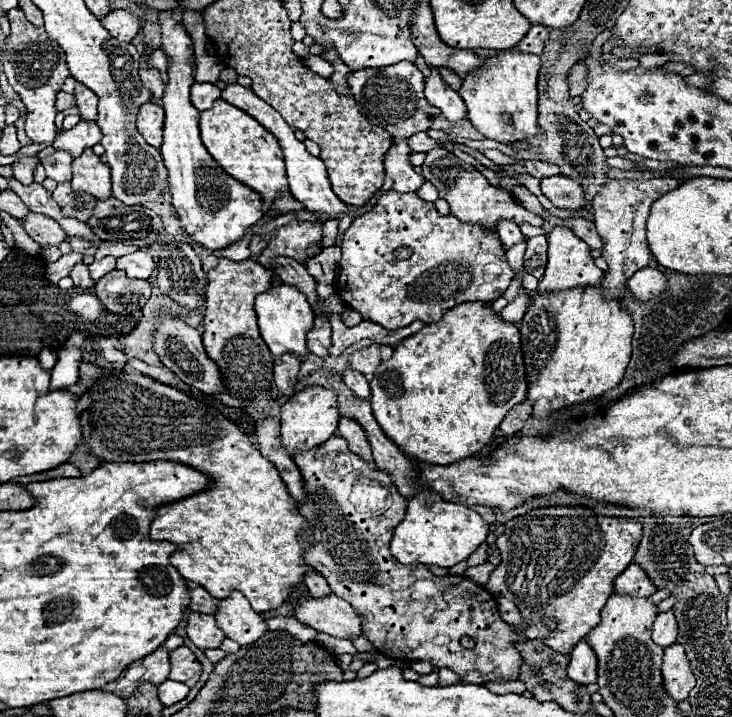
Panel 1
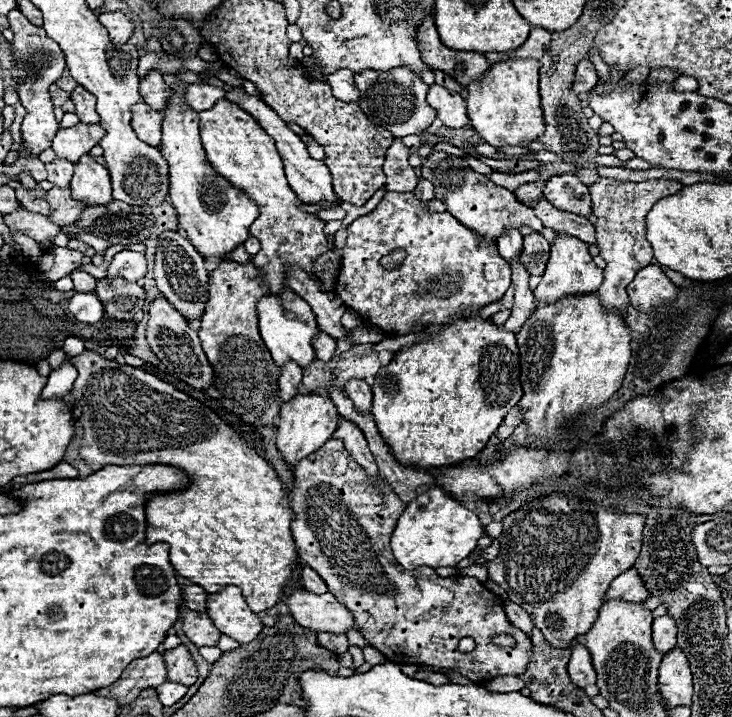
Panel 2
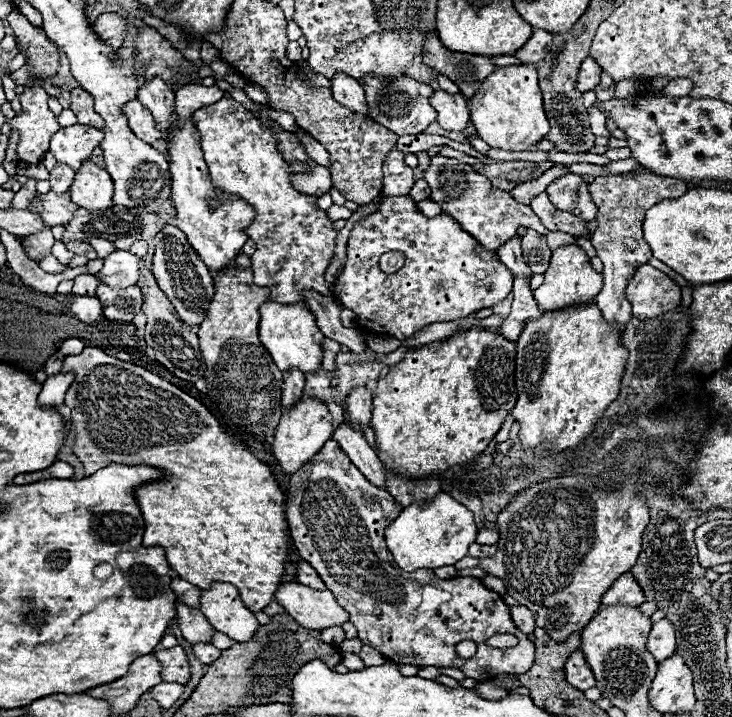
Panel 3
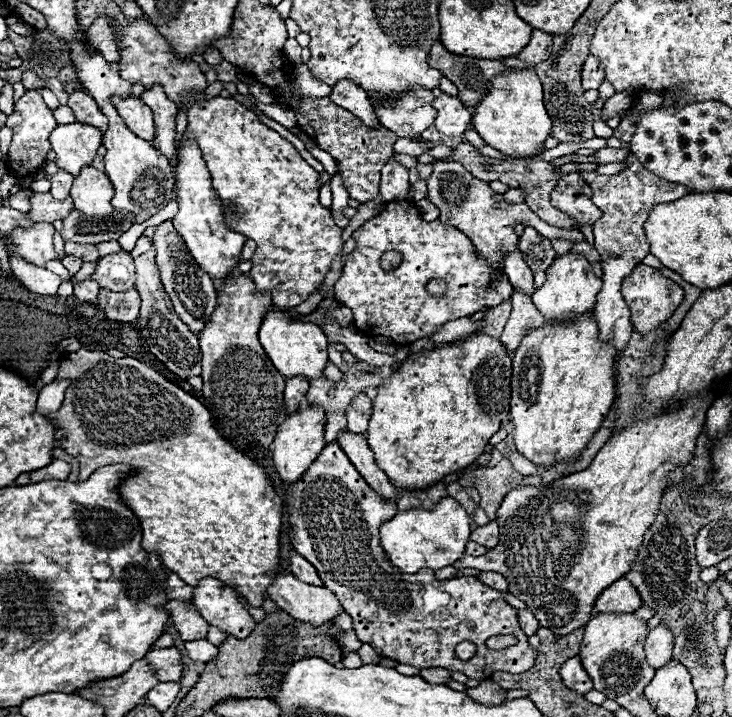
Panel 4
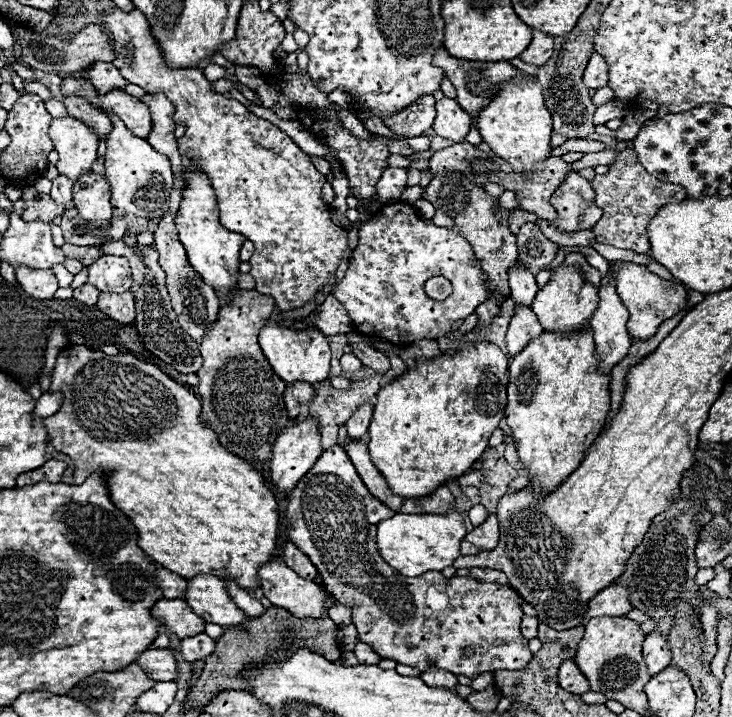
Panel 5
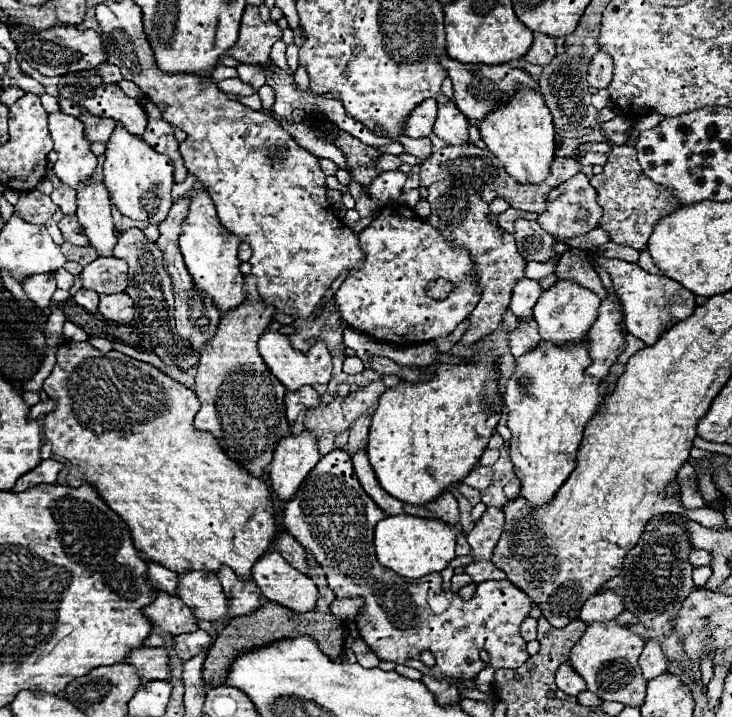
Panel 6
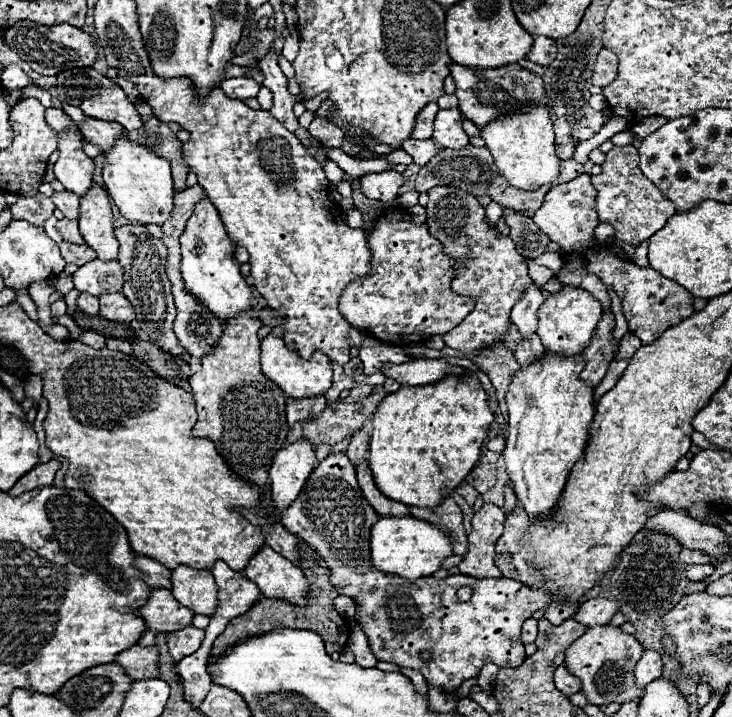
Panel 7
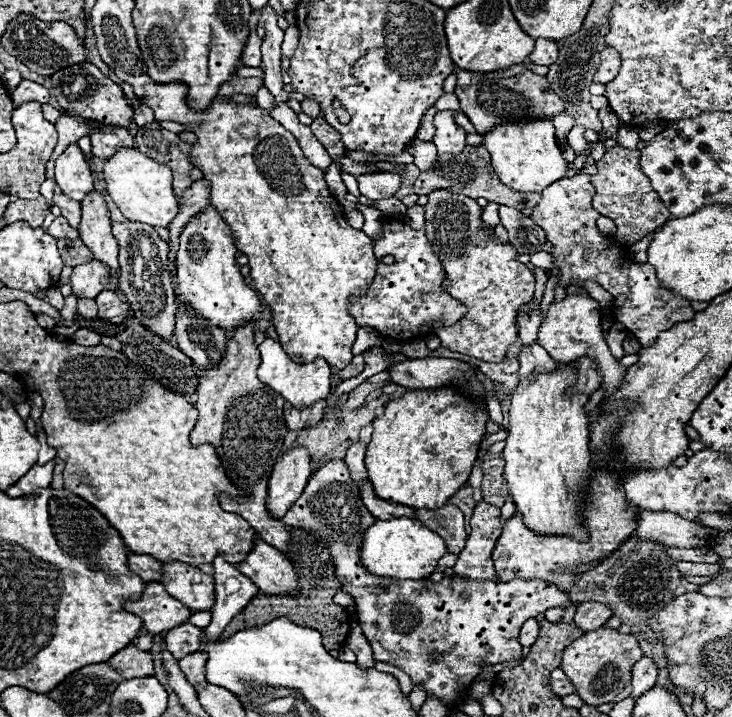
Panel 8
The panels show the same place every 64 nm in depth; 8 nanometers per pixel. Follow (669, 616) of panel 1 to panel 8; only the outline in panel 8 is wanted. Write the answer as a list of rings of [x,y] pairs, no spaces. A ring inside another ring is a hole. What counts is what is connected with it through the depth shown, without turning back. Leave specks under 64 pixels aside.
[[[642,656],[632,668],[632,696],[638,698],[656,684],[658,666],[650,656]]]

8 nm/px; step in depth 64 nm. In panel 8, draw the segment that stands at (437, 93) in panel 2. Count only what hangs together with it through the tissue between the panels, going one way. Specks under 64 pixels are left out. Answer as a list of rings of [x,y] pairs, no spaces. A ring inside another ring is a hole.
[[[442,110],[436,112],[434,116],[434,126],[436,126],[436,134],[434,134],[434,144],[438,148],[438,154],[460,154],[466,146],[466,132],[464,128],[460,128],[454,120],[456,110]]]

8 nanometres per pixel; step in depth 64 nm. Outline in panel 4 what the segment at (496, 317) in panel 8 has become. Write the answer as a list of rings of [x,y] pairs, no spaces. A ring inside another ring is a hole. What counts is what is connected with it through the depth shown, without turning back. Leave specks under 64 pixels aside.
[[[436,160],[434,172],[426,182],[428,182],[428,200],[438,206],[440,220],[462,230],[474,242],[476,250],[480,250],[480,254],[496,268],[502,268],[504,254],[514,250],[516,246],[516,234],[514,234],[516,224],[528,224],[548,239],[570,238],[574,242],[584,240],[584,234],[580,230],[558,230],[542,222],[526,204],[504,202],[502,194],[496,194],[488,182],[478,182],[478,178],[474,178],[458,162]]]

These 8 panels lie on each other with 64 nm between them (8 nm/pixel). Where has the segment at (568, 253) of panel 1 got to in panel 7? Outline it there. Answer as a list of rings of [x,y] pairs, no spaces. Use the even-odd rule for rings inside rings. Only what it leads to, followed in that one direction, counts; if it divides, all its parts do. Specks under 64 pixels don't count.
[[[562,286],[560,292],[546,294],[542,306],[538,308],[536,334],[540,336],[542,344],[550,352],[556,352],[562,356],[574,356],[574,354],[580,354],[590,344],[594,336],[594,328],[600,322],[600,316],[602,316],[602,306],[588,290],[582,290],[576,286]]]

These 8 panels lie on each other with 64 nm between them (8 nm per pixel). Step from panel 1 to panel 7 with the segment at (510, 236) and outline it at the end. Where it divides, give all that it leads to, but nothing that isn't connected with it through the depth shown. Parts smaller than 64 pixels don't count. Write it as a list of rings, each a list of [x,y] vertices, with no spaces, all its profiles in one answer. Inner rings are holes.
[[[530,284],[524,292],[522,298],[514,304],[512,308],[512,322],[518,326],[518,332],[522,336],[530,336],[532,332],[536,332],[536,324],[538,324],[538,308],[544,300],[544,294],[540,292],[540,288],[536,284]]]

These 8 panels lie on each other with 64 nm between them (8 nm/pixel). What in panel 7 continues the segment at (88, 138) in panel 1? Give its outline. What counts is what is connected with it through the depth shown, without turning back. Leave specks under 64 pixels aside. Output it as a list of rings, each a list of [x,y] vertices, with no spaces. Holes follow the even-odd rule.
[[[48,108],[46,120],[58,138],[60,158],[54,164],[54,174],[66,190],[82,196],[92,186],[94,172],[94,160],[82,150],[82,132],[60,108]]]

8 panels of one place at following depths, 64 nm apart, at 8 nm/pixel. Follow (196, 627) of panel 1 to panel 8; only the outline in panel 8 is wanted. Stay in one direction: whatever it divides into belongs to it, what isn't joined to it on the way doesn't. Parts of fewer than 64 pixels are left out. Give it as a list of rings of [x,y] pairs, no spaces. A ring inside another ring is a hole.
[[[158,582],[146,584],[144,596],[138,602],[126,602],[124,610],[130,610],[132,614],[140,616],[144,622],[144,628],[152,634],[168,632],[184,624],[192,614],[184,604],[172,598],[166,592],[166,588]]]

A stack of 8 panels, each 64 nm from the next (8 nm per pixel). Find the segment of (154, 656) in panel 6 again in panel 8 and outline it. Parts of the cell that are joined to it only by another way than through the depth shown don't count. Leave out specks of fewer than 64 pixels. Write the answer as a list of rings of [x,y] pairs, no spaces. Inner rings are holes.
[[[126,646],[118,654],[114,654],[108,660],[110,666],[118,668],[118,672],[130,680],[130,678],[144,678],[144,676],[154,676],[154,658],[150,652],[142,652],[136,646]]]

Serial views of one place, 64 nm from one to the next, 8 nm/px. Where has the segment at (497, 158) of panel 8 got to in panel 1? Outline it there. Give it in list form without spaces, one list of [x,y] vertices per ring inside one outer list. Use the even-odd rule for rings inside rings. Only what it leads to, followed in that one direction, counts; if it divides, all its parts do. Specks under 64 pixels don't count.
[[[516,48],[498,50],[496,56],[484,58],[482,66],[470,72],[458,94],[464,98],[468,106],[466,118],[472,126],[490,140],[498,140],[502,144],[518,142],[538,134],[538,110],[536,110],[536,80],[540,70],[540,56],[522,54]]]

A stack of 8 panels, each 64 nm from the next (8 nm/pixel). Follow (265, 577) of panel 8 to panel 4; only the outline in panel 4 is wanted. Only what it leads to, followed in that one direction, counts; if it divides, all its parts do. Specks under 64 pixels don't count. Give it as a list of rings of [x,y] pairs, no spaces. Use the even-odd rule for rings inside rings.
[[[278,570],[274,574],[268,598],[274,600],[278,608],[286,610],[292,618],[310,622],[312,626],[334,622],[334,618],[342,612],[338,598],[328,588],[304,584],[286,570]]]

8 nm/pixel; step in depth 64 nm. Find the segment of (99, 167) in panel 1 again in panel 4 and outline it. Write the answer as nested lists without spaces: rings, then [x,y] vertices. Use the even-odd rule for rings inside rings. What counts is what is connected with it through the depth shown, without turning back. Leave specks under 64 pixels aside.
[[[94,166],[82,168],[78,178],[74,180],[74,186],[70,190],[70,196],[74,200],[76,210],[92,216],[108,216],[112,214],[112,196],[114,188],[110,178],[106,178],[104,172],[96,170]]]

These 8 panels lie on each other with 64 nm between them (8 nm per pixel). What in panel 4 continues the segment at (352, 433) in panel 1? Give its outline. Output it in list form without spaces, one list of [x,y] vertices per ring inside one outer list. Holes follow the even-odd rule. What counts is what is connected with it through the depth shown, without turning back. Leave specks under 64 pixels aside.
[[[340,430],[336,442],[346,452],[350,462],[356,466],[356,470],[362,474],[362,478],[386,500],[396,500],[396,490],[390,484],[388,476],[378,468],[376,458],[368,446],[366,436],[362,434],[350,434],[350,430]]]

